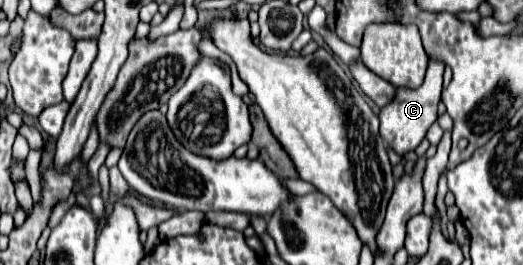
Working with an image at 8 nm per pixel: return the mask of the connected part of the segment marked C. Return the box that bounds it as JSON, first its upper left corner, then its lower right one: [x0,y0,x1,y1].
[380,60,444,156]

